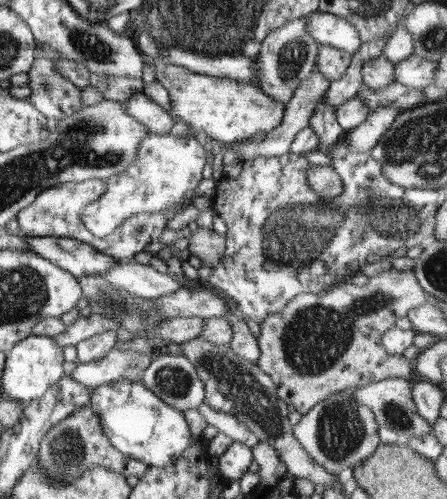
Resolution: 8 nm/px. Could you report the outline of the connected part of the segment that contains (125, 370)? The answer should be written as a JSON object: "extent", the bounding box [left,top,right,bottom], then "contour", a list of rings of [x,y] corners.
{"extent":[70,348,151,389],"contour":[[[113,348],[100,361],[78,364],[70,377],[72,381],[94,389],[124,378],[132,381],[140,380],[150,363],[151,358],[137,349],[120,351]]]}

